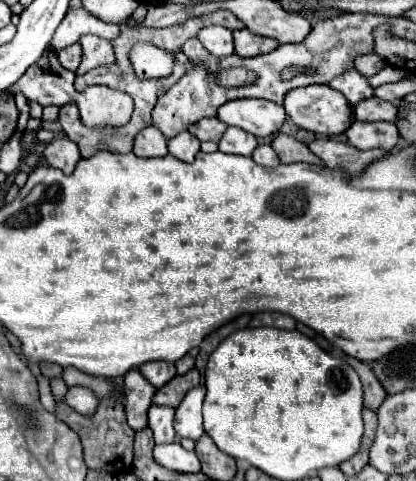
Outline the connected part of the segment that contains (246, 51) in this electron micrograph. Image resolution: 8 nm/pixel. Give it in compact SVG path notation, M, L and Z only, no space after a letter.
M238 29L232 35L234 35L236 55L240 55L240 57L256 57L262 53L270 53L280 45L276 39L254 35L248 29Z

